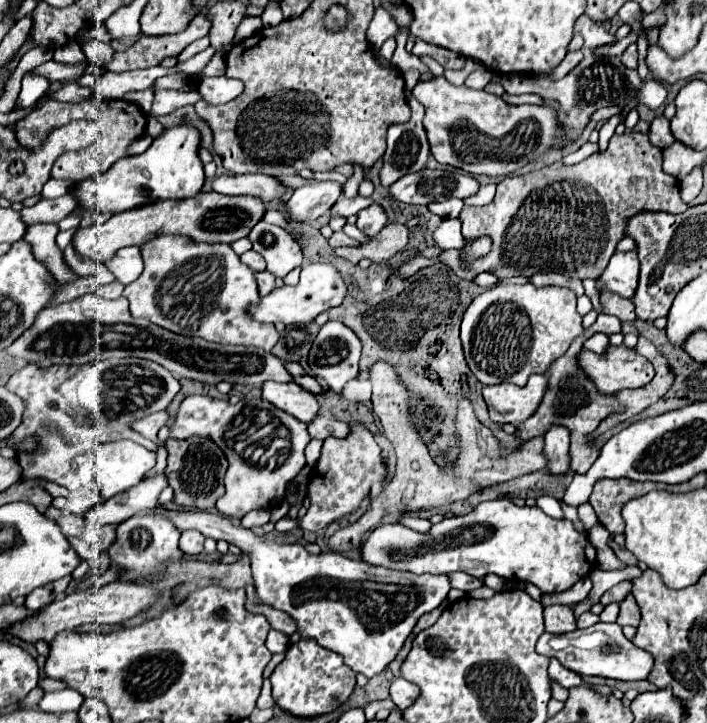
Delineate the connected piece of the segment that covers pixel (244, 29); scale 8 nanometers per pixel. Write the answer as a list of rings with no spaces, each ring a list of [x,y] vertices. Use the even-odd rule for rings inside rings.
[[[245,17],[245,21],[239,25],[239,29],[235,33],[235,43],[259,33],[259,29],[263,29],[263,23],[259,17]]]

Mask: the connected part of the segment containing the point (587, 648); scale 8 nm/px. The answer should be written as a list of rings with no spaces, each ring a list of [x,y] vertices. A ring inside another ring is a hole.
[[[597,623],[589,629],[577,629],[573,633],[565,633],[559,637],[551,633],[543,633],[537,641],[537,653],[559,659],[559,663],[565,669],[571,669],[581,677],[595,675],[595,677],[607,677],[607,679],[619,679],[619,681],[637,681],[637,679],[647,679],[647,673],[653,667],[653,657],[647,651],[635,647],[621,633],[621,627],[617,623]],[[553,639],[563,641],[557,651],[549,647],[549,641]]]

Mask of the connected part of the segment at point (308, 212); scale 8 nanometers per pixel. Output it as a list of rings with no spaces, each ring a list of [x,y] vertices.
[[[315,181],[299,187],[287,201],[287,207],[291,211],[291,221],[305,223],[319,219],[335,205],[341,191],[343,185],[337,181]]]

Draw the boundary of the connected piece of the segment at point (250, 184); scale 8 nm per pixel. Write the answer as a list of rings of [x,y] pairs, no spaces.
[[[221,175],[213,179],[213,191],[223,195],[255,195],[269,203],[273,197],[283,197],[285,187],[269,175]]]

